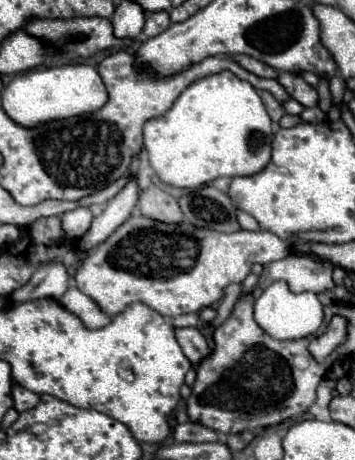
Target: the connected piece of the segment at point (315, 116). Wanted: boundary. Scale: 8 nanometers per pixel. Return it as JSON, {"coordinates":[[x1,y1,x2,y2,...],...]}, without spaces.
{"coordinates":[[318,106,312,108,305,108,300,114,303,122,308,123,323,123,327,120,327,115]]}

